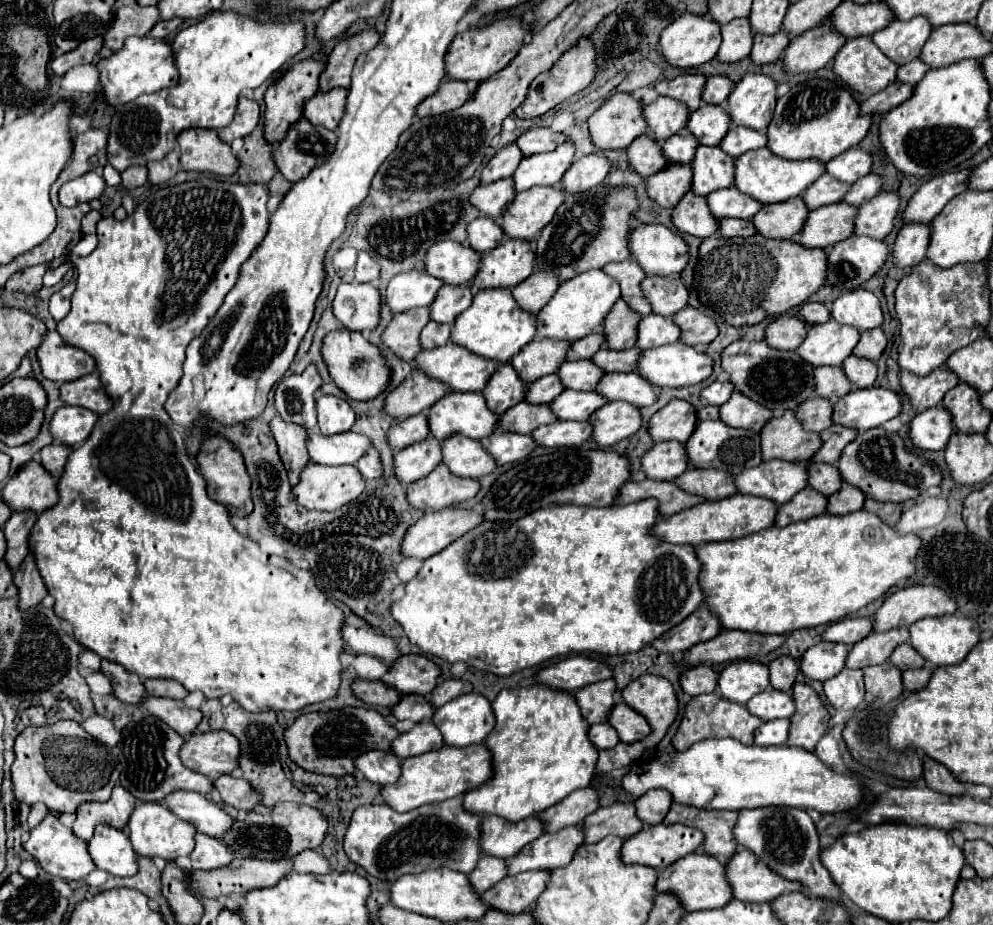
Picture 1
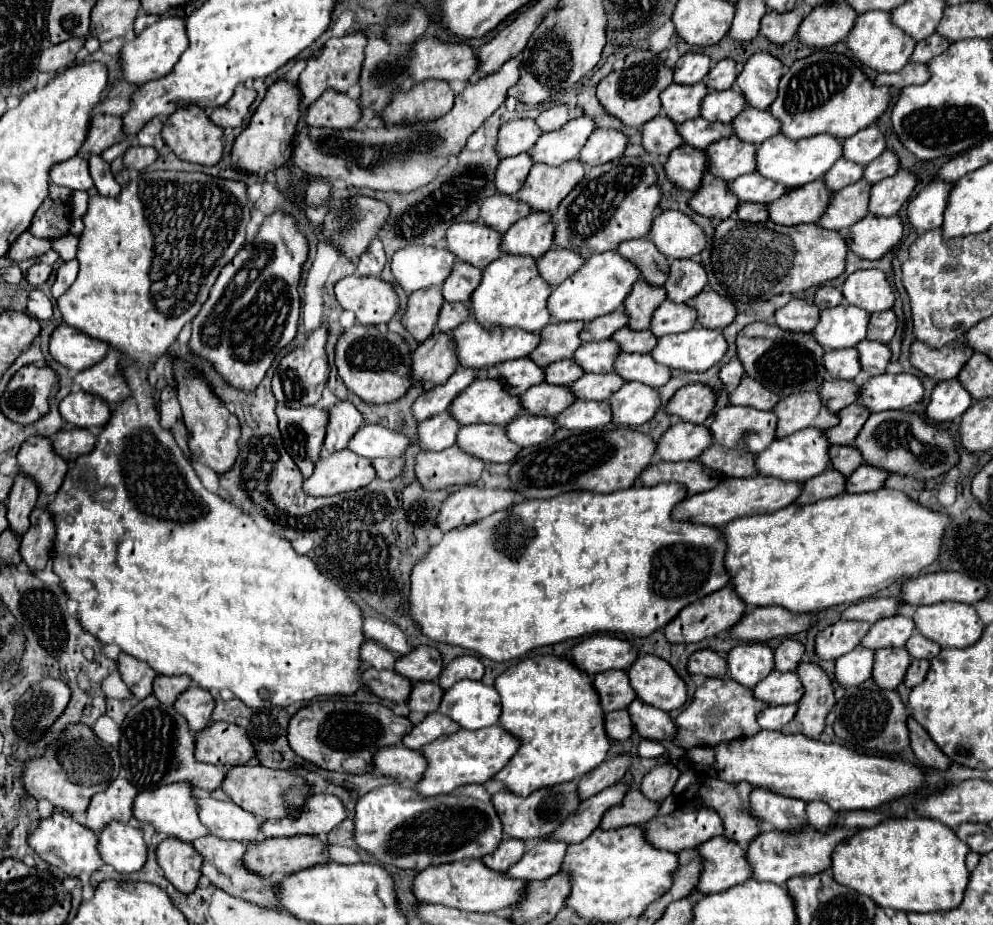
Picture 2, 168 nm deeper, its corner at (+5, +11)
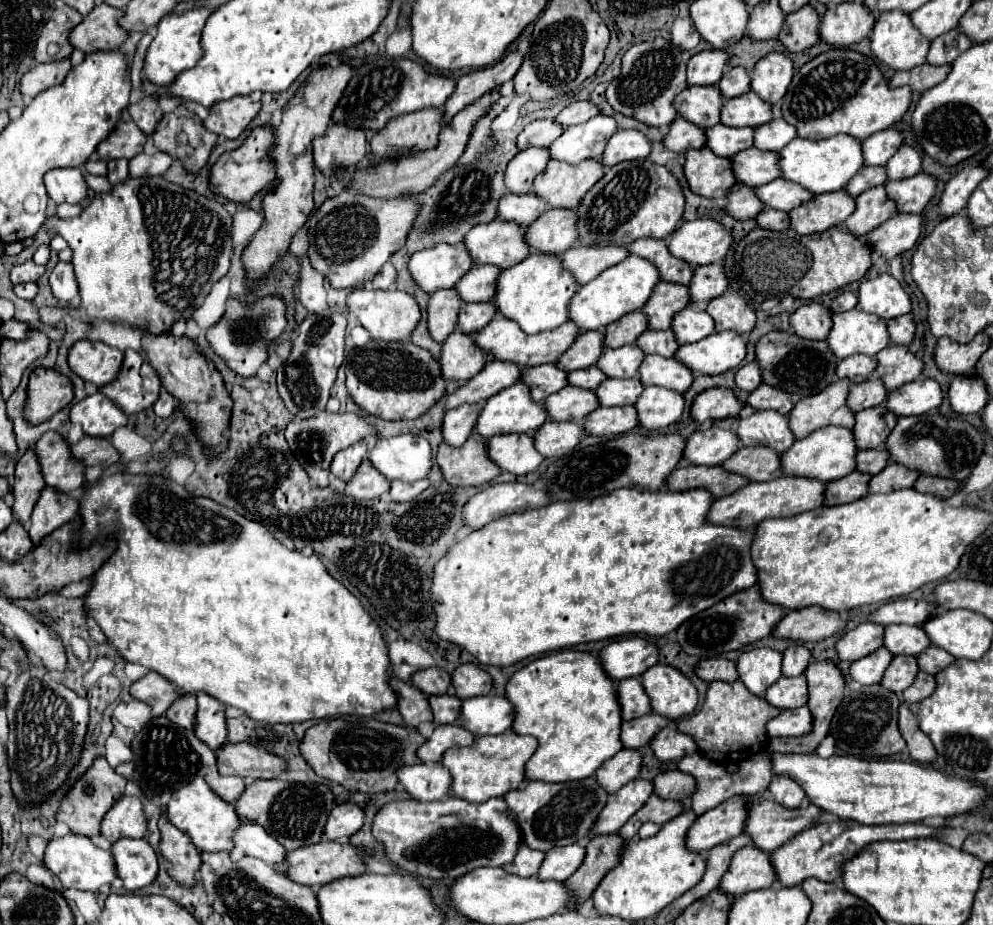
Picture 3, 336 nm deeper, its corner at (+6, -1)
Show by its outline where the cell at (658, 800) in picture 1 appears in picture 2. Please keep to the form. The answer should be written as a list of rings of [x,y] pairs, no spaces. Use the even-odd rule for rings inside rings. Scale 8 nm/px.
[[[663,763],[651,769],[643,781],[641,781],[641,791],[651,797],[653,801],[663,801],[673,793],[673,787],[679,779],[679,769],[673,763]]]

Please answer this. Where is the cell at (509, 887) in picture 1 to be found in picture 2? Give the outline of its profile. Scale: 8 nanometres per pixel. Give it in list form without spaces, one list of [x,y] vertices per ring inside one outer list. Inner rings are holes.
[[[549,837],[535,839],[533,845],[527,849],[523,859],[513,865],[507,875],[517,877],[523,881],[535,881],[535,879],[547,879],[561,871],[561,863],[567,851],[565,841],[553,841]]]

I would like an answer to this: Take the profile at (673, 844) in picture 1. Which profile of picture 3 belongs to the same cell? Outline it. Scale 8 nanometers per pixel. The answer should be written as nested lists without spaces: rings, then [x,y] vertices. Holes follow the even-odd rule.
[[[738,795],[696,817],[694,825],[686,831],[686,847],[694,853],[706,853],[706,849],[738,837],[742,821],[746,821],[746,809],[742,809],[742,795]]]

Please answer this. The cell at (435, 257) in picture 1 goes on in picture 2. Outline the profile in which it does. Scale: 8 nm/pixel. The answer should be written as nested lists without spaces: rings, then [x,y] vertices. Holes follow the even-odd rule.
[[[477,221],[455,223],[447,231],[447,249],[479,269],[485,269],[503,253],[501,241],[503,233]]]

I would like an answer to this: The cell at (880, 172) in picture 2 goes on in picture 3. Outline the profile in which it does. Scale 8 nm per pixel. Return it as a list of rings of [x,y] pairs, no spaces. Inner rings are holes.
[[[902,145],[902,149],[898,149],[896,155],[886,163],[886,177],[888,181],[900,181],[912,177],[920,171],[920,163],[922,163],[922,153],[908,145]]]

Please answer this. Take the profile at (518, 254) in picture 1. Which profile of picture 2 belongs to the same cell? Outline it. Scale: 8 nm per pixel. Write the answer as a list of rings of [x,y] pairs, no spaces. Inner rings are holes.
[[[531,213],[509,227],[503,237],[503,251],[539,259],[553,247],[551,233],[555,233],[555,225],[551,225],[551,213]]]

